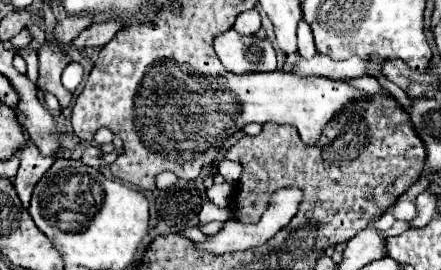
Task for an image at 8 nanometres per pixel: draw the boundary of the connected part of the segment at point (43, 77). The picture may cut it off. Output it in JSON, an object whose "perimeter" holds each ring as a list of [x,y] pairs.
{"perimeter":[[[46,41],[40,49],[38,49],[38,59],[40,59],[40,75],[38,75],[38,87],[42,91],[50,91],[58,97],[60,101],[60,109],[66,109],[74,97],[72,91],[68,91],[62,81],[60,75],[64,71],[66,65],[72,63],[70,55],[54,41]]]}

